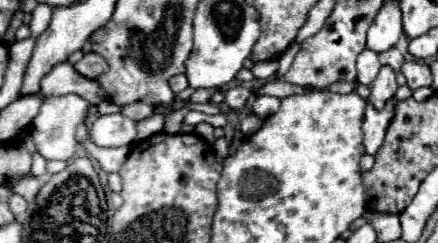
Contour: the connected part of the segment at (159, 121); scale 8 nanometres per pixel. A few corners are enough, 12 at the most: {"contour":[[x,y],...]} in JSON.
{"contour":[[153,114],[137,124],[137,140],[163,130],[167,114]]}

